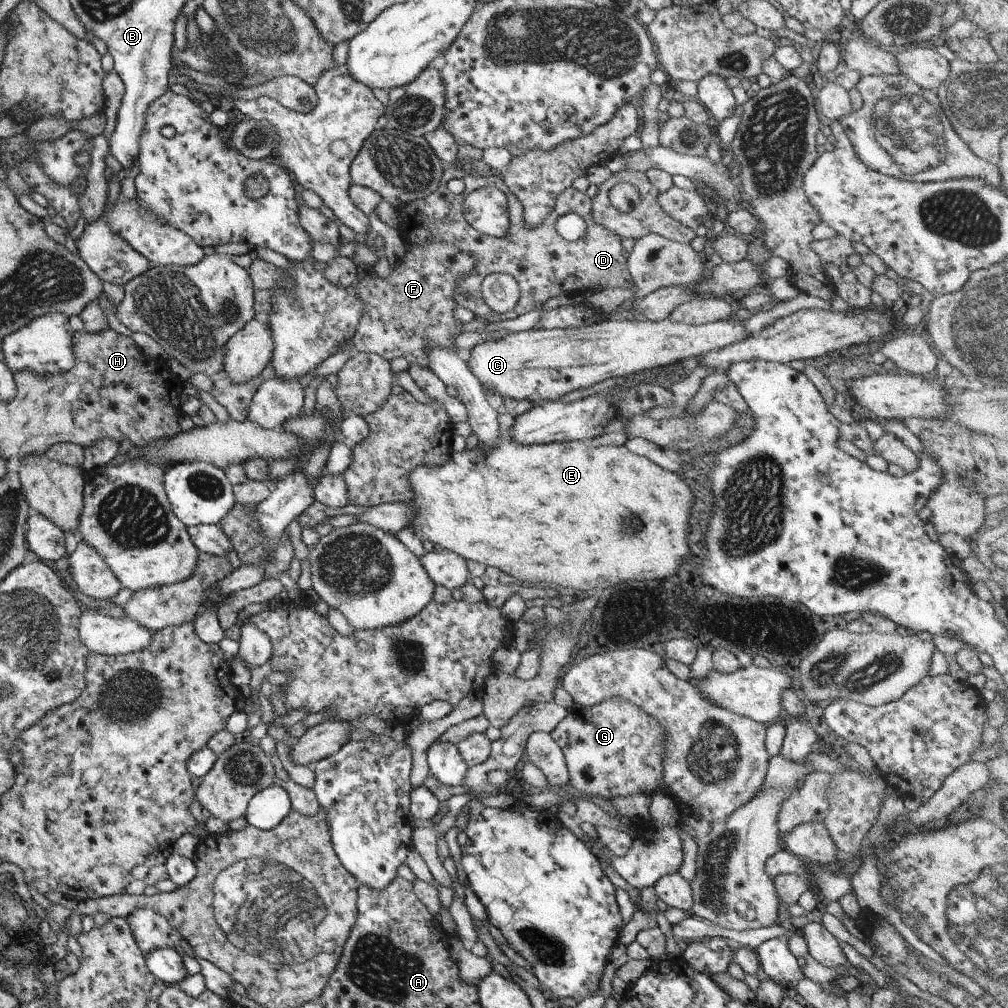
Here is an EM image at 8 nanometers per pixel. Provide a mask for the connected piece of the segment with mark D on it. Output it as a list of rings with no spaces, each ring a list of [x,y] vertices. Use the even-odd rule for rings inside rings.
[[[450,164],[443,167],[443,176],[439,180],[439,186],[433,194],[421,200],[401,203],[395,209],[399,216],[399,226],[396,230],[400,233],[406,244],[425,244],[425,242],[447,242],[455,244],[459,250],[467,252],[475,260],[475,268],[465,274],[463,278],[457,278],[457,286],[453,286],[453,300],[459,306],[470,310],[475,318],[486,322],[501,322],[509,318],[516,318],[529,310],[536,310],[542,304],[559,294],[573,296],[575,294],[591,293],[605,288],[629,288],[634,286],[627,272],[626,258],[628,252],[621,246],[620,236],[611,234],[603,226],[597,226],[593,222],[592,199],[585,196],[575,188],[569,187],[562,190],[555,198],[555,204],[551,212],[541,220],[535,228],[525,228],[523,220],[523,206],[517,197],[506,187],[506,184],[498,176],[479,176],[471,172],[464,164]],[[452,178],[463,181],[464,190],[459,194],[453,194],[447,189],[447,182]],[[483,187],[495,187],[505,194],[508,205],[511,231],[513,236],[506,238],[490,237],[476,231],[469,226],[463,218],[461,204],[465,196],[475,189]],[[567,213],[581,216],[587,230],[585,236],[576,241],[563,240],[553,224],[557,217]],[[491,273],[508,274],[515,280],[519,288],[519,298],[513,310],[496,313],[491,312],[480,293],[480,284],[483,278]]]

